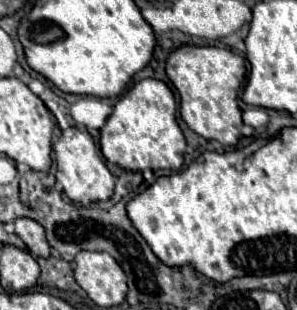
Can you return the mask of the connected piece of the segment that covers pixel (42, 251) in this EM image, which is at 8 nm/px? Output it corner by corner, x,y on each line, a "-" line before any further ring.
16,219
16,235
26,243
28,251
36,257
44,257
48,259
50,257
50,245
46,241
46,235
44,235
44,227
34,221
34,219

